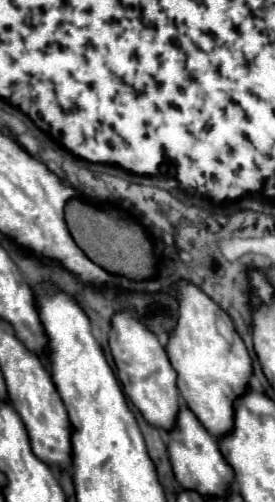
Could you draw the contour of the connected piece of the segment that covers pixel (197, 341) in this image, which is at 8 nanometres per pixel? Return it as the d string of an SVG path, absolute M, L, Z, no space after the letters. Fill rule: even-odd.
M179 282L179 322L169 336L167 354L177 372L177 388L187 408L209 430L213 438L221 438L233 426L233 402L245 394L253 374L251 358L241 336L235 332L231 318L197 286Z

